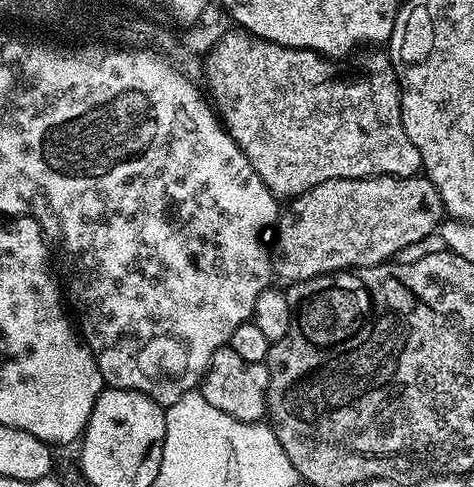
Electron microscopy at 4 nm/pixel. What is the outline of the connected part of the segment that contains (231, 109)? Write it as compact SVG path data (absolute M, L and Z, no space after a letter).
M232 28L209 50L205 58L205 82L209 85L208 97L219 115L221 125L235 140L235 144L247 156L251 168L267 184L269 191L281 200L298 198L303 192L323 184L327 180L340 178L375 178L378 174L390 174L393 178L412 178L421 170L419 148L407 140L407 132L403 132L403 116L401 115L401 88L397 84L397 73L393 71L393 62L388 53L377 48L369 48L366 54L354 53L348 60L334 60L332 57L318 53L315 50L304 50L301 47L284 46L271 40L265 40L248 30Z

